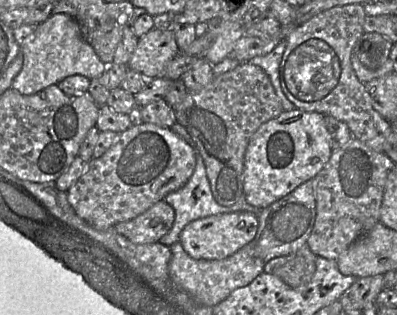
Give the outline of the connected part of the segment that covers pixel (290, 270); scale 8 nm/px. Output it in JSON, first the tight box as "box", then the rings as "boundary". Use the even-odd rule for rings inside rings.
{"box":[264,245,317,288],"boundary":[[[304,245],[296,252],[284,257],[271,259],[264,267],[264,272],[279,277],[291,288],[308,283],[316,271],[317,256]]]}

